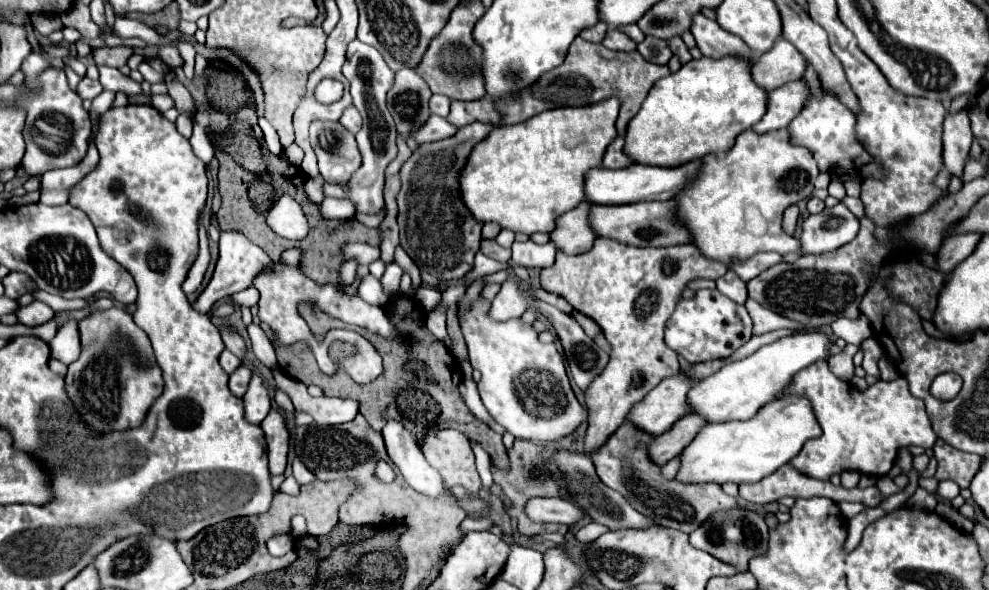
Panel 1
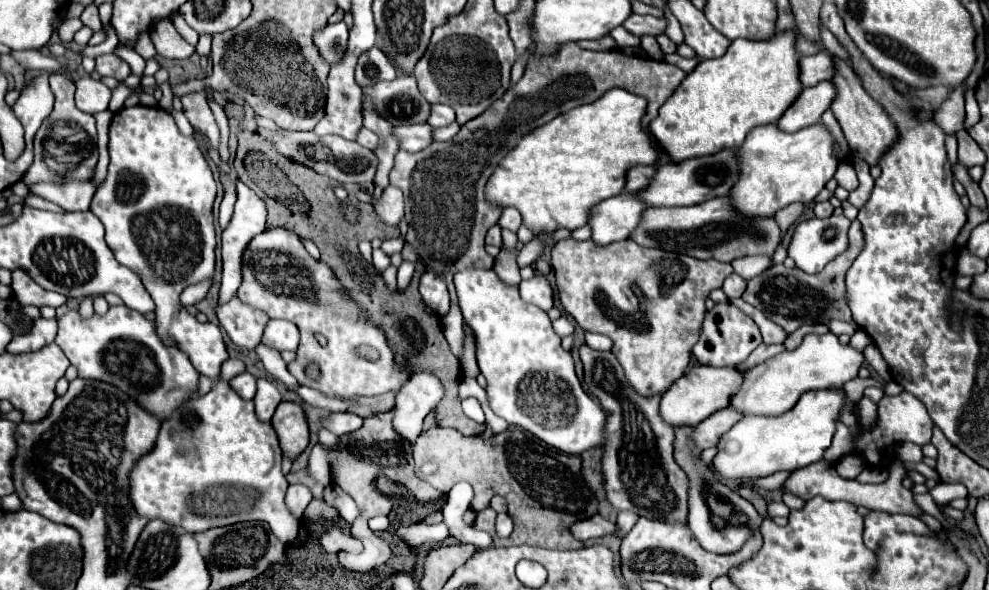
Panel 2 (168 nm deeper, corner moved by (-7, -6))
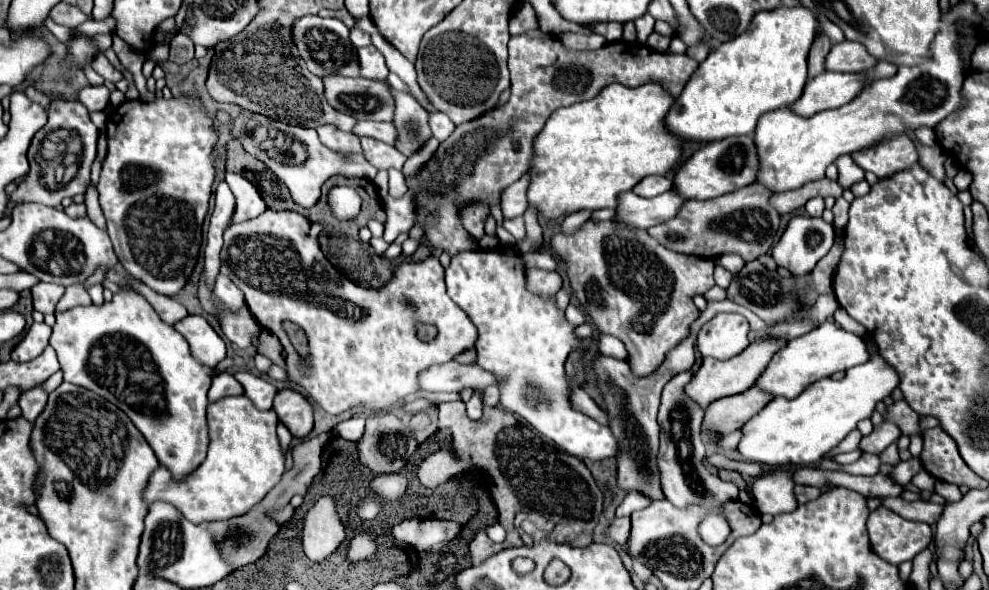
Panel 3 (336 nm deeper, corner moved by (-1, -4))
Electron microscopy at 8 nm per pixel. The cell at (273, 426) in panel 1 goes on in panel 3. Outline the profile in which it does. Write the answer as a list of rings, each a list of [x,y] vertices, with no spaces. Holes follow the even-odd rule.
[[[295,389],[277,391],[273,411],[293,437],[307,437],[313,429],[313,405]]]

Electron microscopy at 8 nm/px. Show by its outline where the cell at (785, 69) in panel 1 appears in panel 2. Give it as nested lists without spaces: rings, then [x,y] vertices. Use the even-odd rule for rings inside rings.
[[[827,53],[799,59],[799,81],[803,89],[813,87],[823,79],[831,79],[831,75],[833,75],[833,61]]]

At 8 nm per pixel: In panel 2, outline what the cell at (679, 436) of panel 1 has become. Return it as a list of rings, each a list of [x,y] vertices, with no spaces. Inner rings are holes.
[[[731,407],[719,409],[719,411],[715,411],[711,417],[707,417],[705,421],[701,421],[695,427],[691,439],[699,449],[715,447],[719,443],[719,437],[723,433],[727,433],[739,419],[741,419],[741,415],[737,411],[733,411]]]

